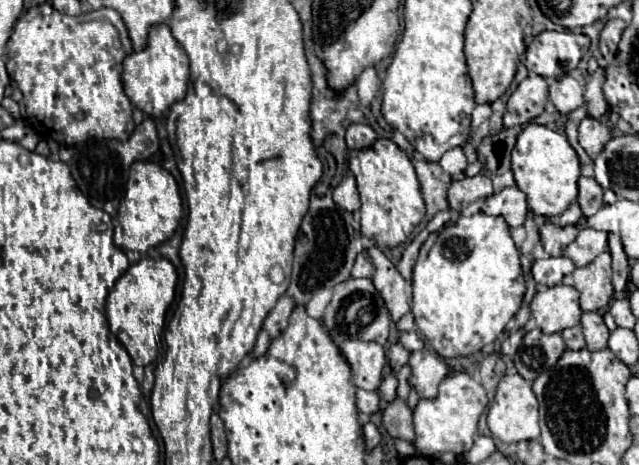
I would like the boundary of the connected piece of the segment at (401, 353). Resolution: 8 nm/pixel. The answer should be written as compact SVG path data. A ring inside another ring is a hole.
M396 344L390 346L390 350L388 350L388 362L390 362L390 368L392 368L394 374L398 374L400 368L408 362L408 356L410 356L410 352L406 348L396 346Z

